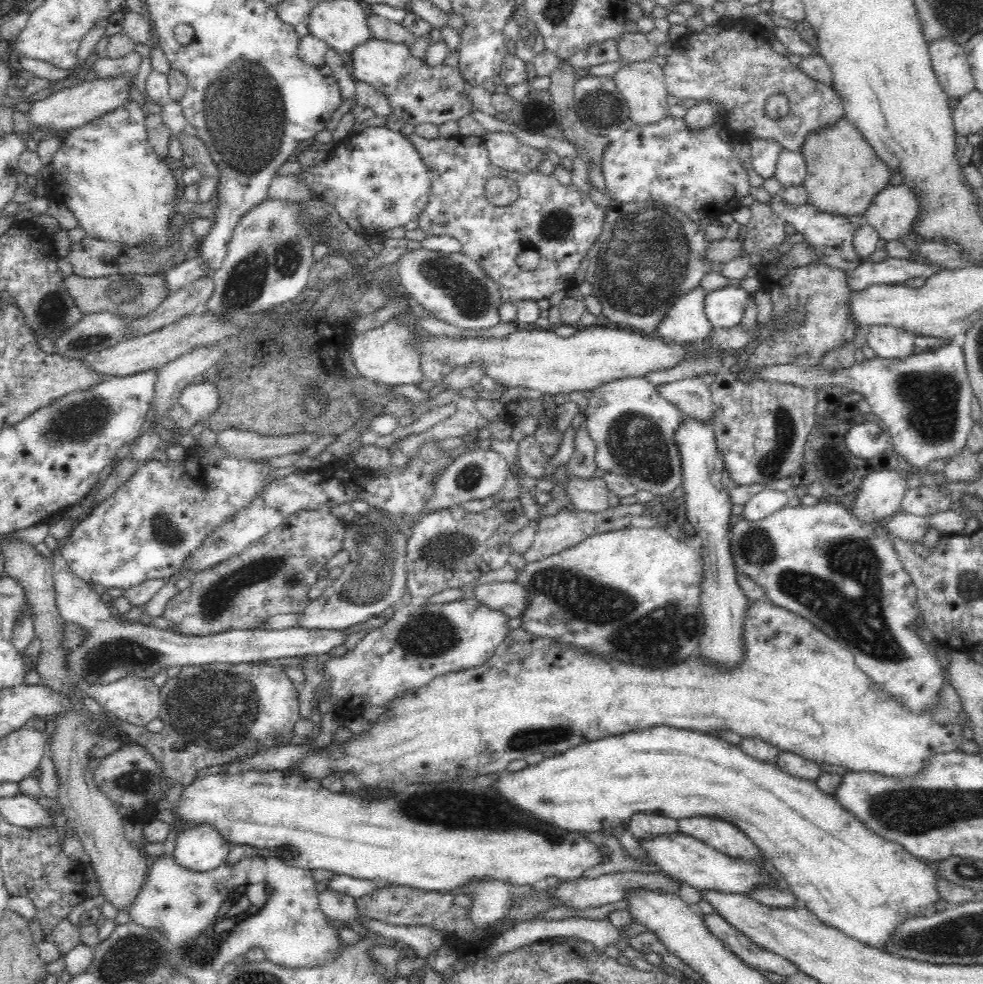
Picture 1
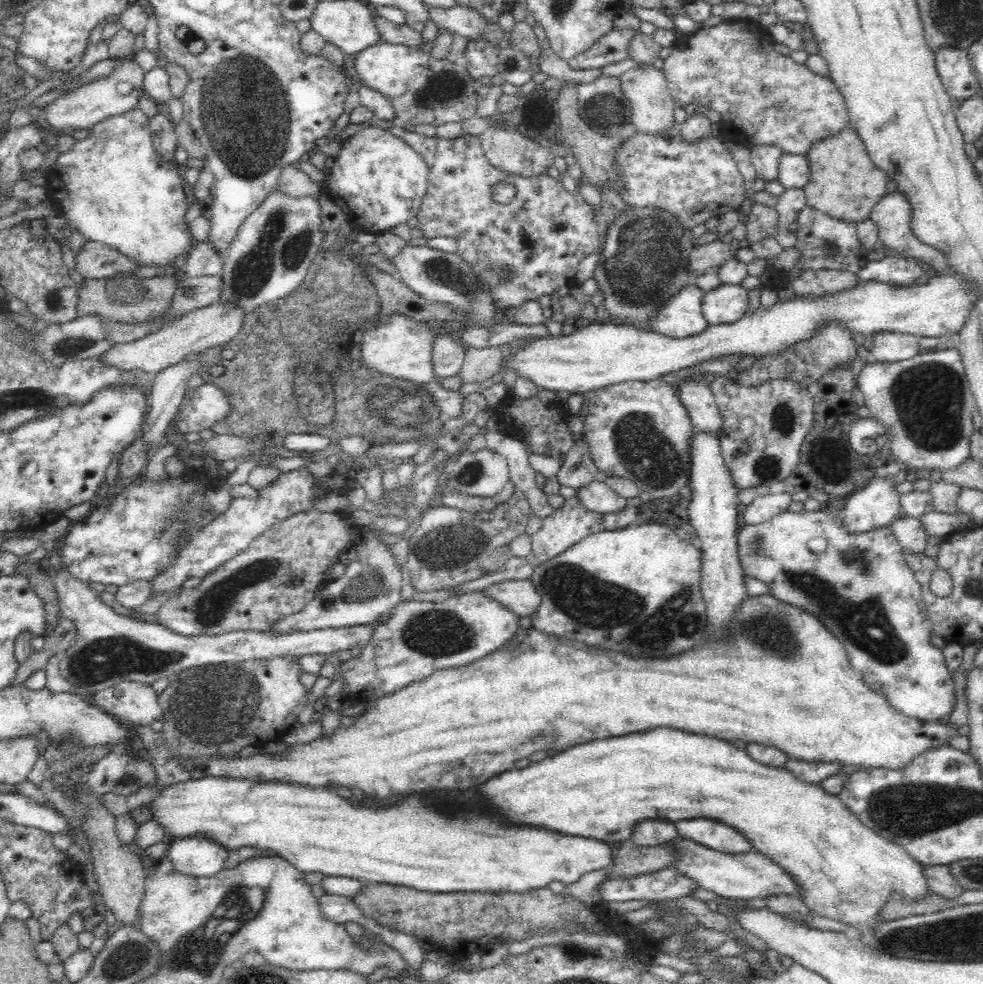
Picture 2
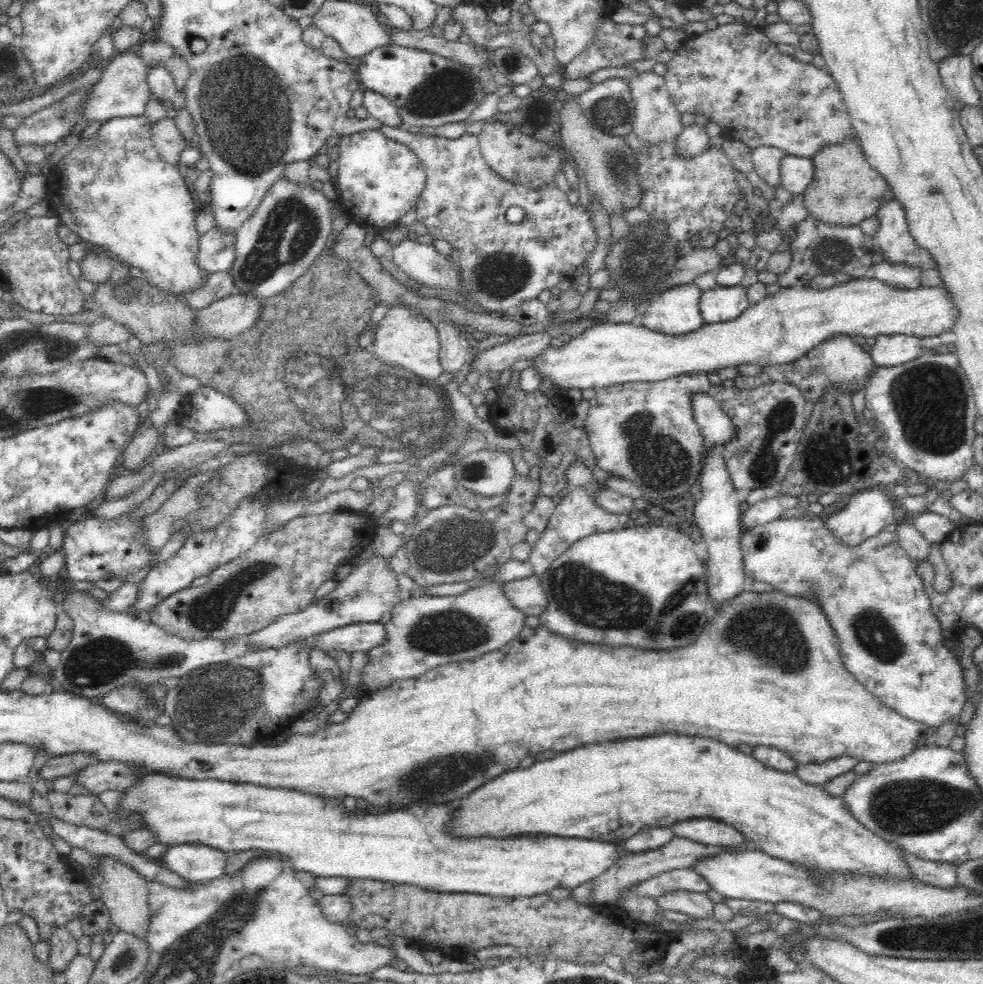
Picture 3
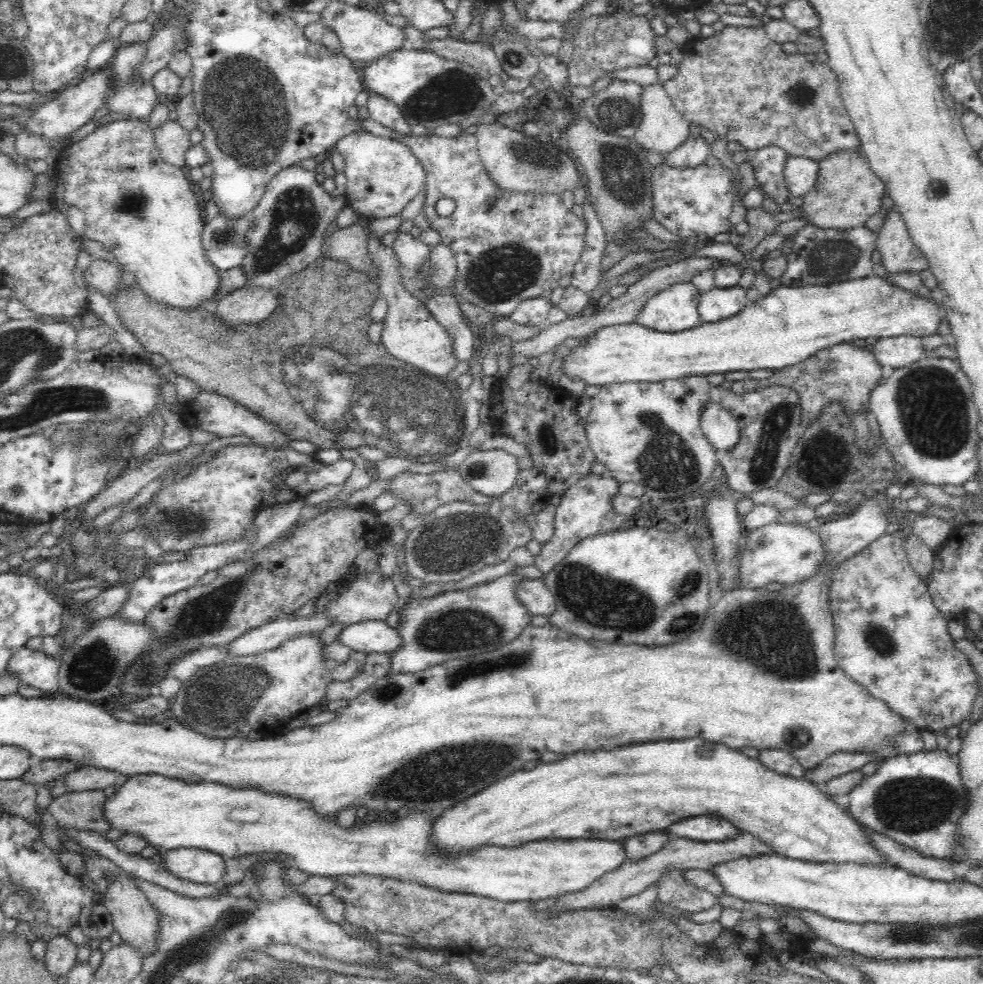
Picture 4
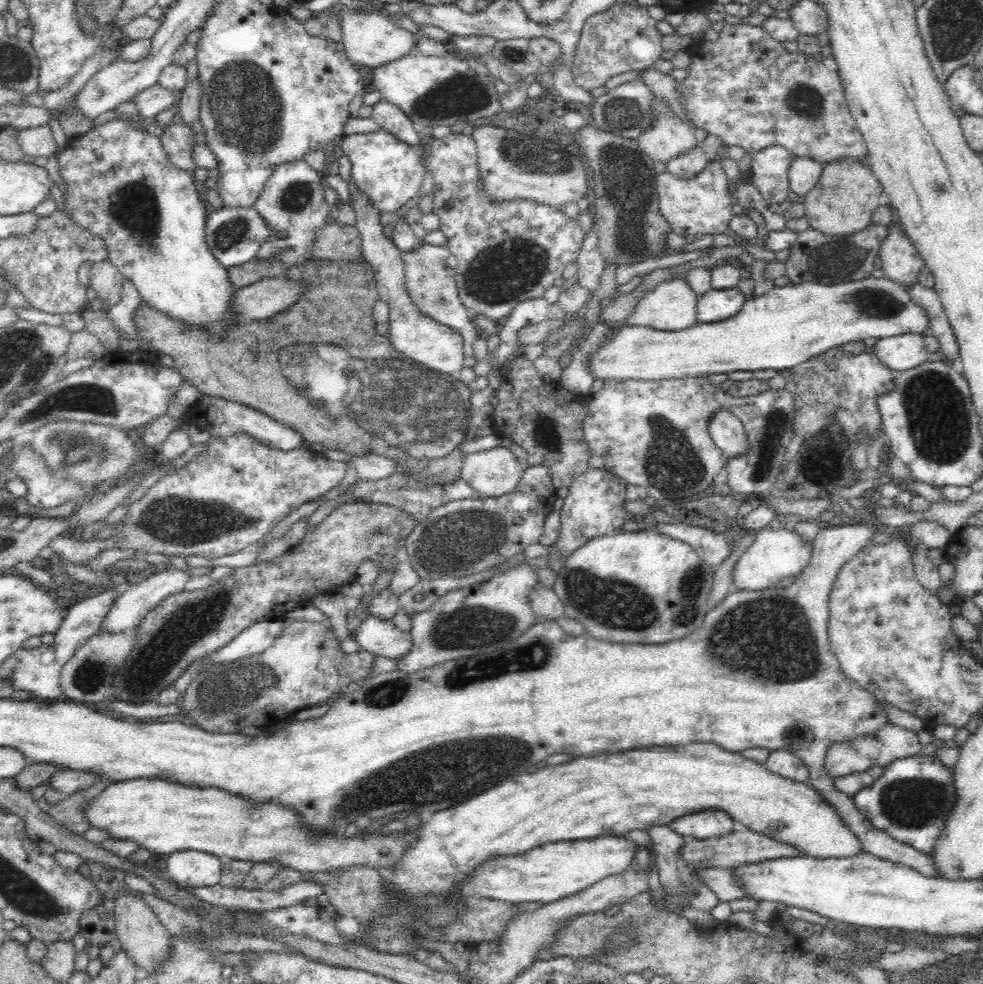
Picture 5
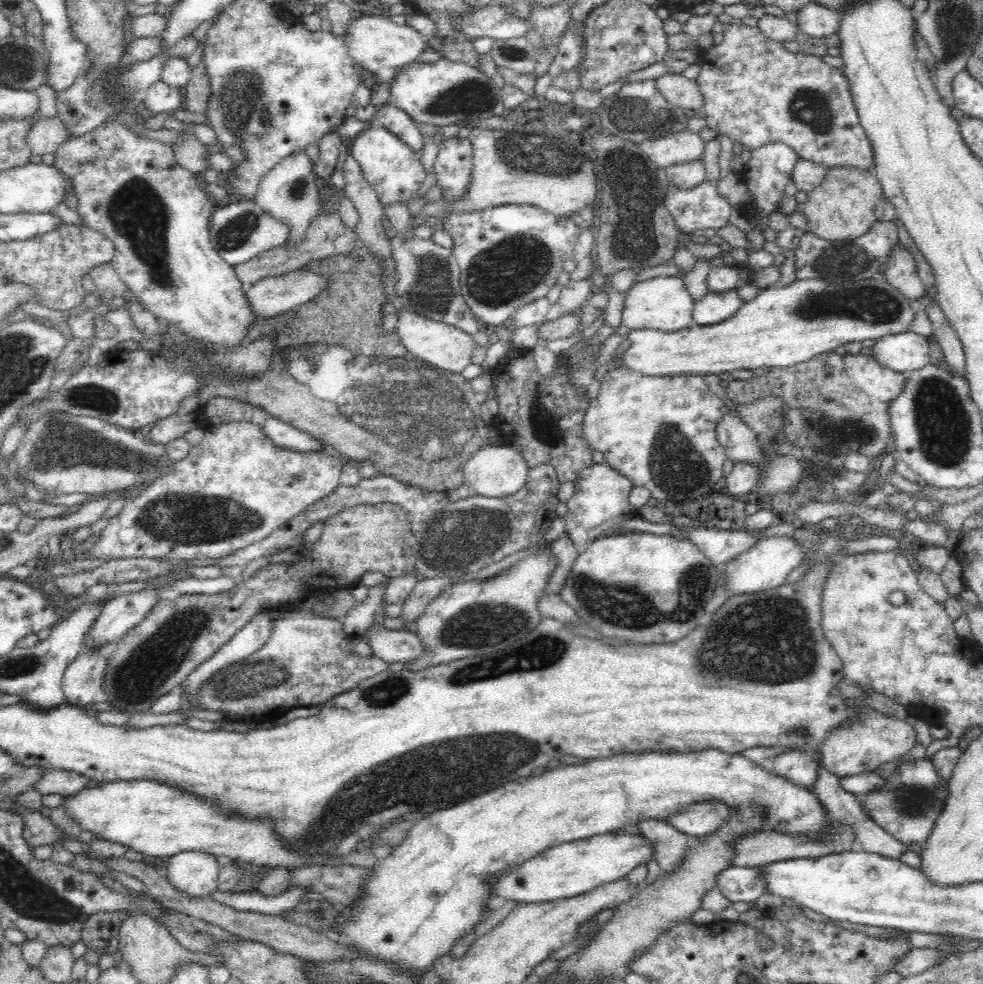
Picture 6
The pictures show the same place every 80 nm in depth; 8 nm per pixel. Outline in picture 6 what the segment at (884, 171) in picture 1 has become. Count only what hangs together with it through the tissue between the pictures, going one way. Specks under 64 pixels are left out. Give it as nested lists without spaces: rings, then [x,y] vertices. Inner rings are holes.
[[[832,166],[828,167],[824,180],[807,193],[807,200],[804,202],[803,213],[807,218],[807,231],[814,233],[816,237],[826,240],[854,239],[863,236],[876,221],[874,210],[878,201],[883,198],[883,190],[880,181],[872,173],[872,170],[860,170],[855,166]]]

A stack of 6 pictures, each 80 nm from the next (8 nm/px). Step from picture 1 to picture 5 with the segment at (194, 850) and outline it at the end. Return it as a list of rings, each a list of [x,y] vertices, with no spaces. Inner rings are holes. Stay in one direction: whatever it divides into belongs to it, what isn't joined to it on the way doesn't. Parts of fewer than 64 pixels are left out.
[[[184,850],[170,854],[166,873],[181,886],[212,886],[220,883],[221,860],[206,852]]]

